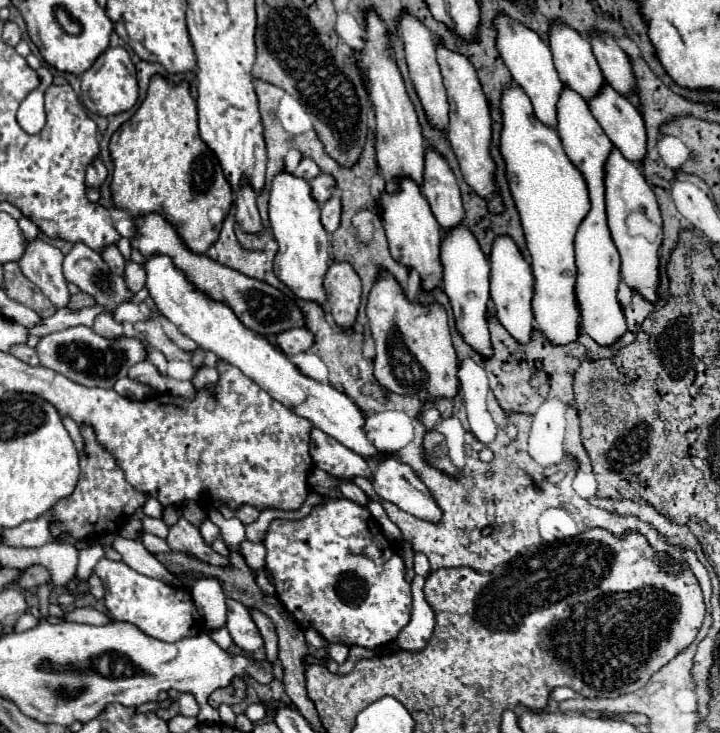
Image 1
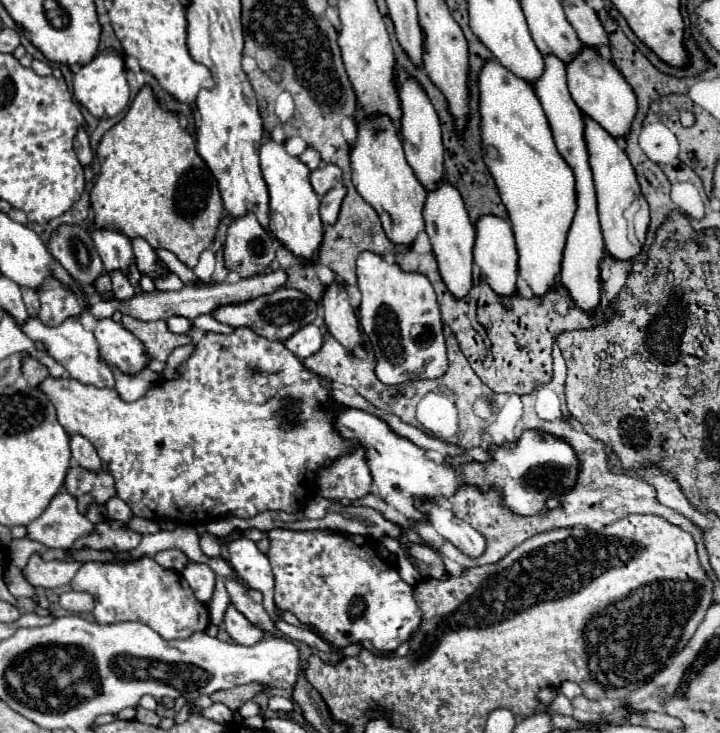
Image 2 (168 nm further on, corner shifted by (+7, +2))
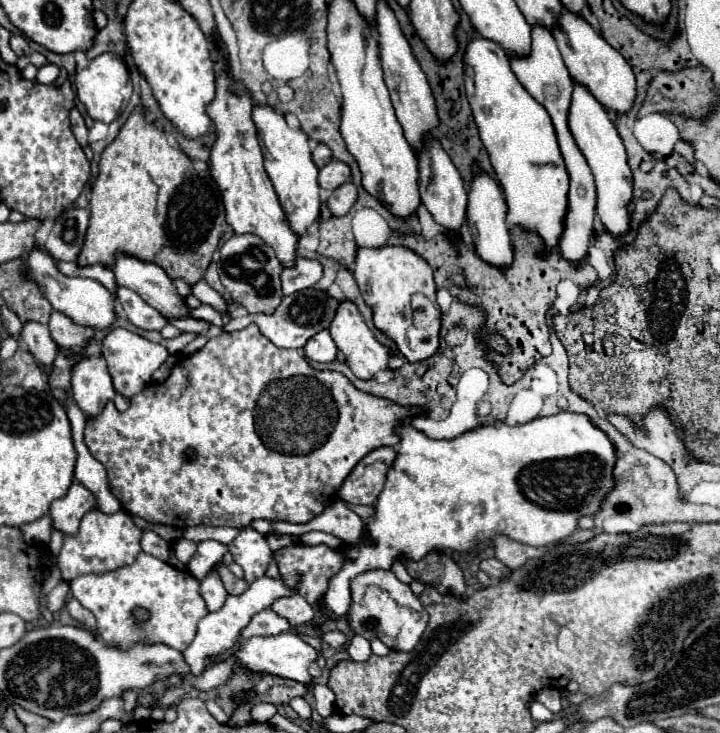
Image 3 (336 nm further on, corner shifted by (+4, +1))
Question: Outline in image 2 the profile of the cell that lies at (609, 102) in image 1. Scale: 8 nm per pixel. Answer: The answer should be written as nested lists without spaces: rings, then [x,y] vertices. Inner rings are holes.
[[[585,46],[583,52],[571,64],[567,64],[567,84],[575,104],[585,116],[595,120],[613,138],[627,138],[637,112],[637,100],[631,86],[613,64],[603,60],[597,50]]]

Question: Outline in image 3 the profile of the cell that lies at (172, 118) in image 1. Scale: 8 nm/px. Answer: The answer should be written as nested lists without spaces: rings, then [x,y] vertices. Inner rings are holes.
[[[138,107],[128,117],[118,137],[104,149],[98,169],[100,173],[92,185],[90,197],[90,225],[76,263],[80,267],[96,263],[104,267],[114,267],[116,255],[124,253],[140,261],[156,263],[166,271],[170,279],[184,279],[188,285],[198,283],[204,277],[226,229],[222,195],[212,177],[204,173],[198,175],[192,161],[178,147],[168,145],[166,133],[144,121],[142,107]]]

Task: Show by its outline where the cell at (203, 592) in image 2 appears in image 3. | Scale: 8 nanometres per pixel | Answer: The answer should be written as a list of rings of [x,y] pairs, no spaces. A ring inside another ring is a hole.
[[[212,539],[198,543],[198,551],[190,559],[188,571],[196,579],[204,579],[210,573],[210,569],[222,561],[222,555],[226,551],[228,551],[228,547],[224,543],[218,543],[218,541],[212,541]]]

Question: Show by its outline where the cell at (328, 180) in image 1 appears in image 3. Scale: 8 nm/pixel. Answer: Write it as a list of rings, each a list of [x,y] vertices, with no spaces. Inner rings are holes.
[[[330,161],[326,167],[320,169],[320,175],[318,175],[320,187],[328,189],[328,191],[332,191],[348,181],[350,181],[350,167],[340,161]]]

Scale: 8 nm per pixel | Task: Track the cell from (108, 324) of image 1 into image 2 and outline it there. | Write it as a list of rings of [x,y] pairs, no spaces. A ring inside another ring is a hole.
[[[111,318],[99,320],[93,334],[105,362],[111,366],[119,366],[127,374],[139,372],[151,362],[141,340]]]

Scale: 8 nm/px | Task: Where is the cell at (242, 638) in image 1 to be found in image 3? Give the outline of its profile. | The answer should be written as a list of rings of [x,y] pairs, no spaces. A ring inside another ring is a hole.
[[[266,609],[266,611],[260,611],[258,615],[252,617],[250,625],[242,631],[242,639],[250,639],[250,637],[256,637],[256,635],[280,635],[280,633],[286,633],[290,631],[290,623],[288,619],[280,617],[278,613],[274,613],[272,609]]]

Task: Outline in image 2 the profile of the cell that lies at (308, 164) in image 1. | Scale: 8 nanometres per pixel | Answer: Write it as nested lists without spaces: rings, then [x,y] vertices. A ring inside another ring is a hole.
[[[307,148],[299,158],[301,158],[301,162],[305,162],[305,166],[309,166],[309,170],[319,168],[319,164],[321,164],[321,158],[313,148]]]

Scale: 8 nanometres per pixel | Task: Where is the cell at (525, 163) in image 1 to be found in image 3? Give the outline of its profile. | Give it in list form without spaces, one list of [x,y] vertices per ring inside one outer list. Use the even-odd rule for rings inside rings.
[[[472,37],[468,41],[464,51],[464,85],[480,139],[506,197],[506,221],[536,231],[544,239],[546,249],[554,249],[564,229],[568,173],[548,113],[520,87],[520,81],[508,67],[506,51],[492,39]]]

